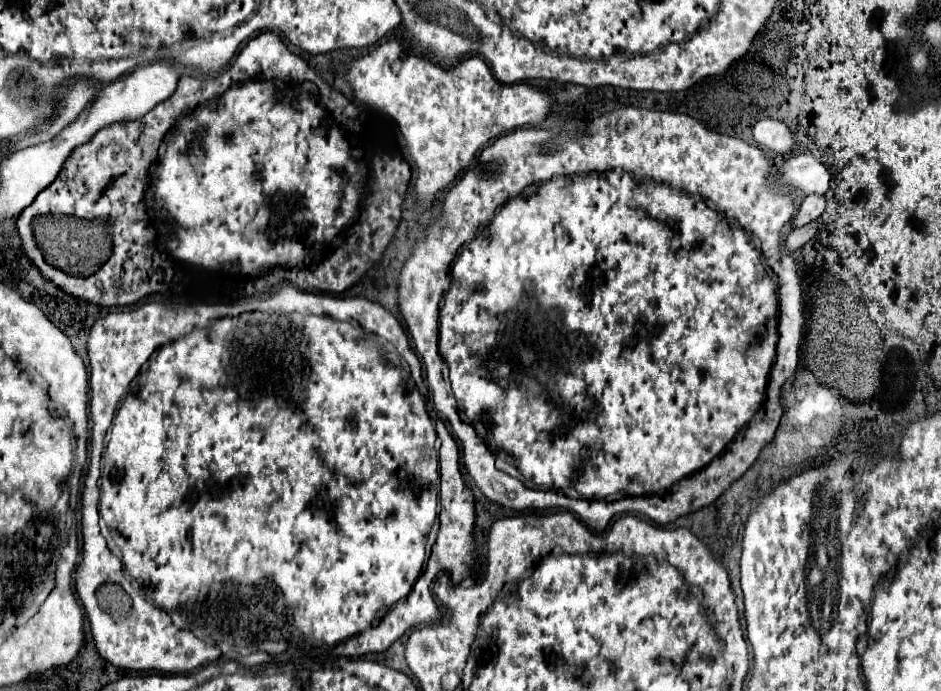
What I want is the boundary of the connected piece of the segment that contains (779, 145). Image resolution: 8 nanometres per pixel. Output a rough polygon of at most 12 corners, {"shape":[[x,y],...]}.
{"shape":[[772,118],[754,124],[760,148],[794,150],[792,130]]}

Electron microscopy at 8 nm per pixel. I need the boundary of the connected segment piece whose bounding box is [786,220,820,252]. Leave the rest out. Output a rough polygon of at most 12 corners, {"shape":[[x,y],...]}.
{"shape":[[820,220],[794,228],[786,238],[786,250],[794,252],[814,238]]}

